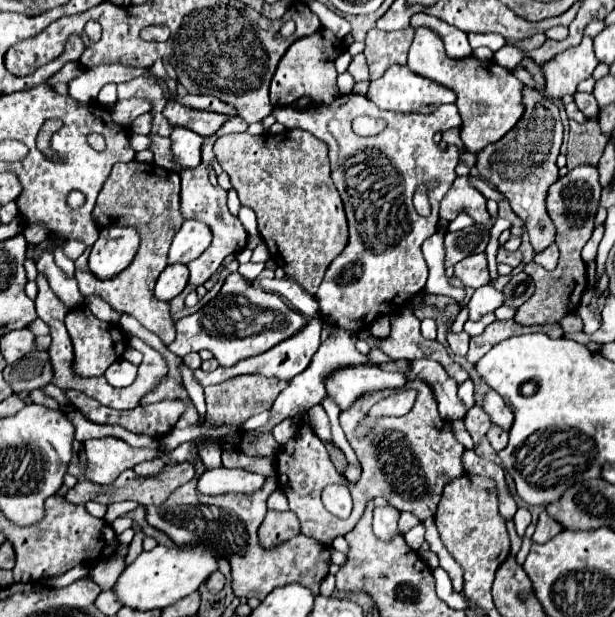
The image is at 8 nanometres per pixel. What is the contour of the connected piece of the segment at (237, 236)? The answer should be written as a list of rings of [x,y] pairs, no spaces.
[[[201,163],[199,167],[181,171],[179,175],[181,175],[181,215],[183,215],[183,219],[203,221],[205,225],[209,225],[209,229],[213,233],[211,245],[195,261],[187,263],[189,285],[199,287],[199,285],[203,285],[213,275],[213,271],[221,265],[221,261],[227,255],[239,253],[239,251],[245,249],[245,245],[247,245],[247,231],[243,229],[241,221],[229,211],[229,207],[227,207],[227,191],[219,187],[217,175],[215,175],[213,167]]]

